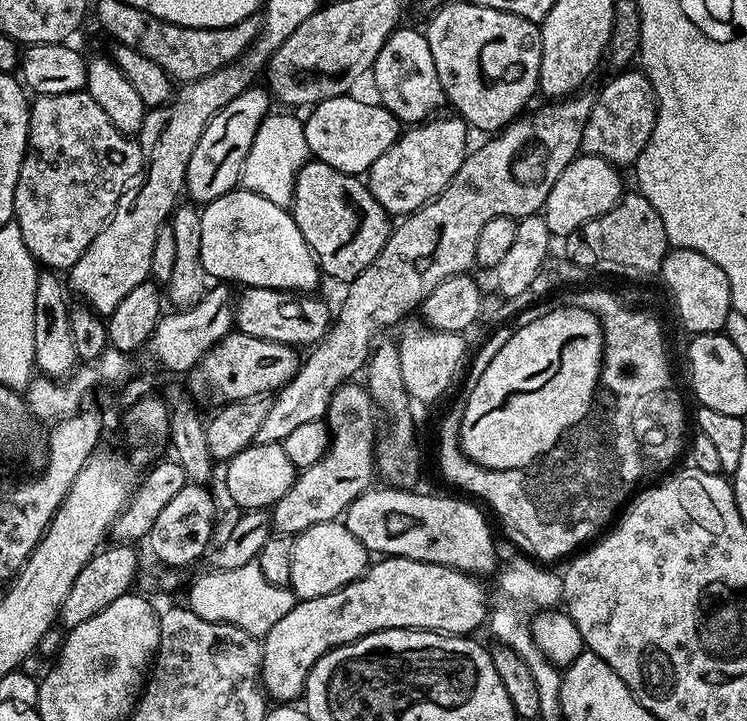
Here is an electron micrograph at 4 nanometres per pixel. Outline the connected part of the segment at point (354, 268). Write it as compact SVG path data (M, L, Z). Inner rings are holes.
M315 158L309 159L298 170L290 211L298 230L302 230L302 238L306 238L310 250L316 256L321 273L327 279L329 276L332 280L344 280L343 282L358 278L358 274L362 274L362 270L366 270L366 266L370 266L370 262L374 262L374 258L382 254L382 246L386 246L388 236L394 229L390 213L377 202L367 183L360 176L351 176L342 170L334 170L334 166L326 166Z

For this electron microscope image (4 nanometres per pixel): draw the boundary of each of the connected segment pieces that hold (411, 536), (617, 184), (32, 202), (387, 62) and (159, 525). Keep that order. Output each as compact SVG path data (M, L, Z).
M373 486L348 507L342 522L353 538L368 548L369 553L384 558L405 556L427 564L441 564L480 578L484 578L487 572L495 573L498 568L496 544L492 541L489 517L480 513L481 505L468 498L455 500L452 496L427 496L416 491Z
M581 154L572 160L570 166L558 174L558 182L554 182L542 209L544 221L553 237L567 238L579 233L586 222L606 214L606 210L615 206L626 192L620 181L620 172L621 169L606 158Z
M87 90L36 96L28 109L28 149L14 190L14 220L22 230L26 250L30 250L37 265L48 270L72 268L82 258L86 246L107 226L118 198L143 171L144 155L139 139L122 134Z
M397 27L391 38L378 50L378 58L372 63L370 80L376 83L379 103L396 115L404 126L415 126L435 117L440 107L445 107L446 97L442 82L438 82L438 70L430 54L430 42L423 31L416 28Z
M189 482L182 490L178 490L178 494L174 494L174 498L170 498L166 510L158 514L158 522L154 522L146 540L147 543L152 543L153 554L164 566L180 570L183 564L192 564L204 551L204 555L209 551L212 544L212 526L216 522L218 507L216 508L208 490L207 487Z

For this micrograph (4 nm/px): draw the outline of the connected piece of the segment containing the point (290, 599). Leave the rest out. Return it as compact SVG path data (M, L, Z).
M257 561L240 566L237 570L209 571L190 588L188 607L207 621L222 621L246 630L251 636L262 638L273 628L278 618L288 614L298 602L289 587L282 588L266 582Z

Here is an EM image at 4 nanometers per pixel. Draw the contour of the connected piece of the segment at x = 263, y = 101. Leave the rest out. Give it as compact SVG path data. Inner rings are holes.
M263 87L247 88L245 92L238 94L238 98L234 98L234 102L218 110L218 114L206 126L198 146L194 146L194 154L190 154L184 183L187 195L197 205L214 202L214 198L233 191L241 183L243 164L254 136L258 133L259 124L270 112L268 100L270 101L269 93Z

